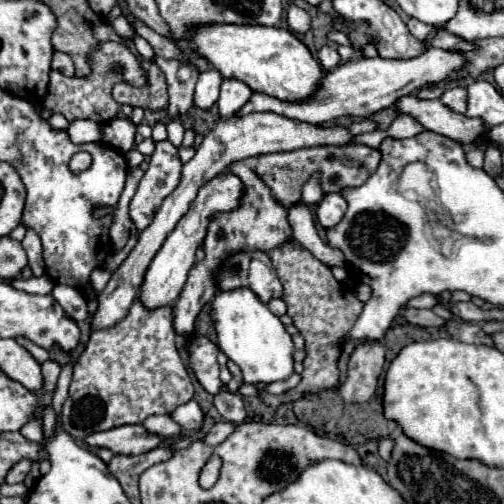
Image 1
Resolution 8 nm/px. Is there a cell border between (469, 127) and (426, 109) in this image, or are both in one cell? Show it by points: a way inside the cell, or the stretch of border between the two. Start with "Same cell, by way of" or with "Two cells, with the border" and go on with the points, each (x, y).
Same cell, by way of (469, 129), (444, 118)

